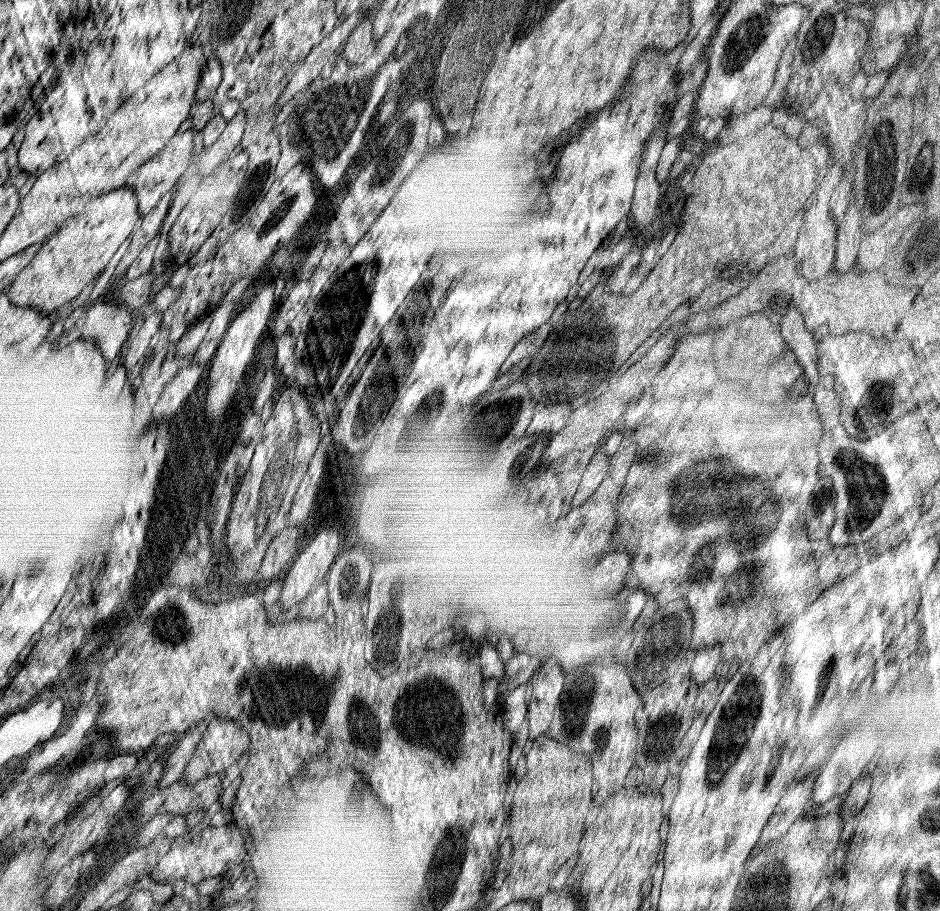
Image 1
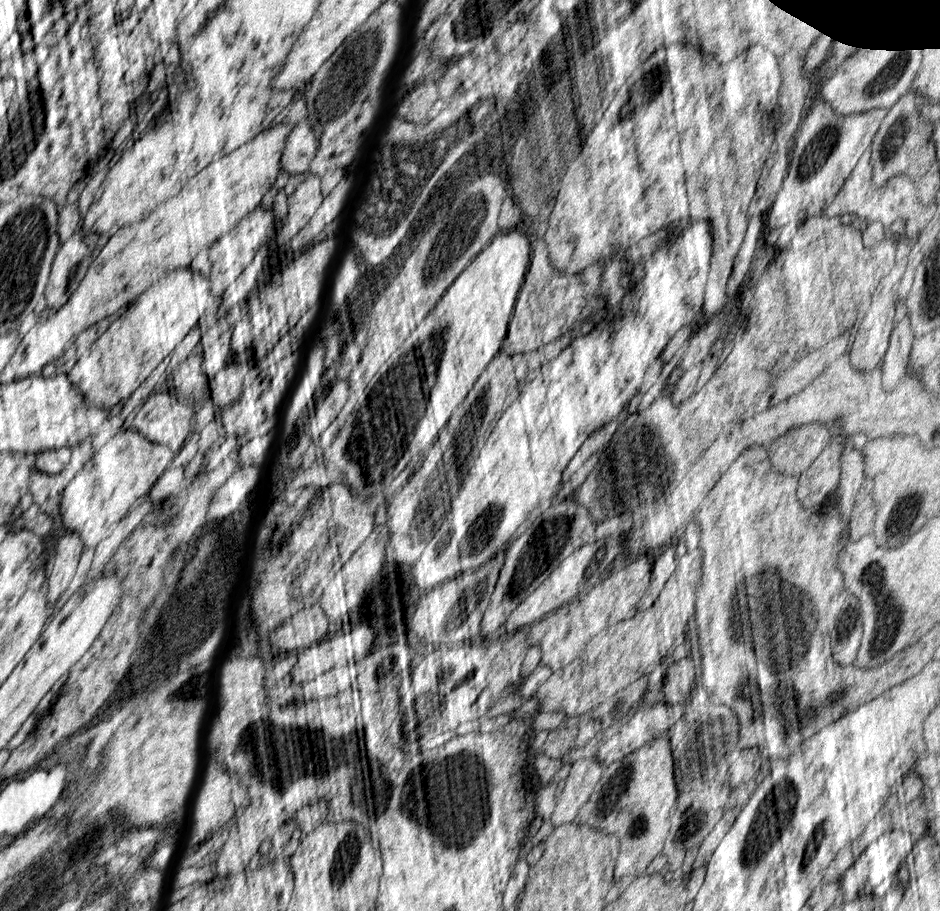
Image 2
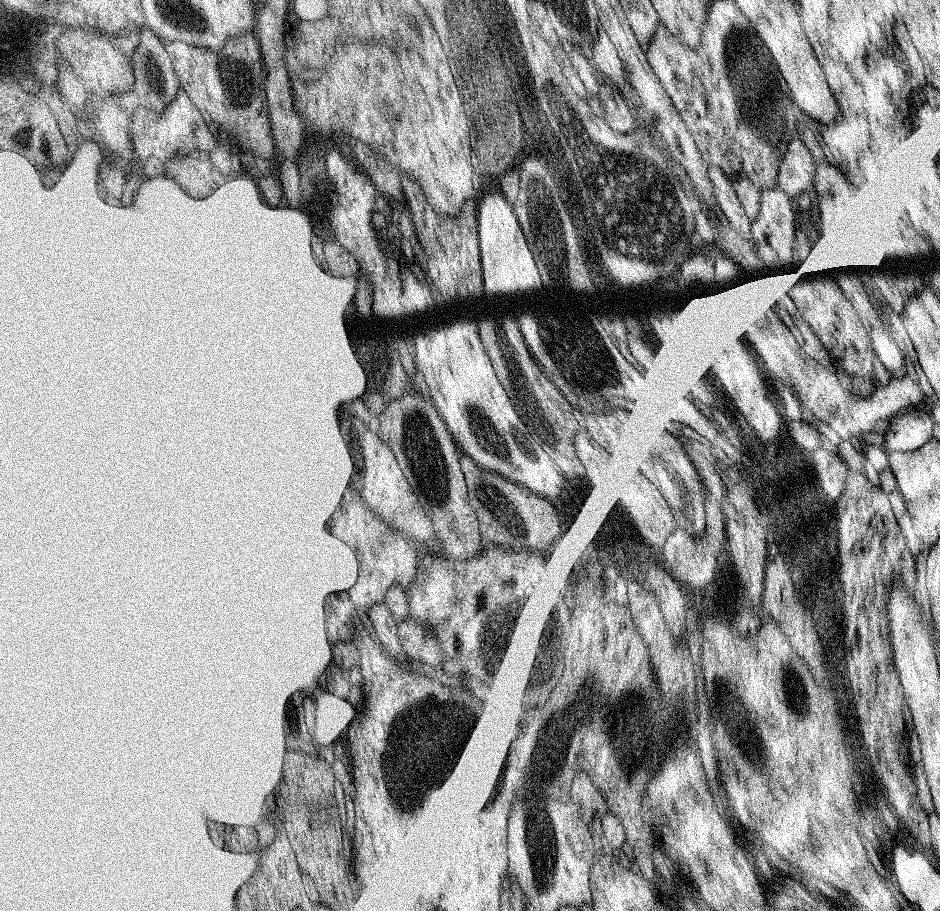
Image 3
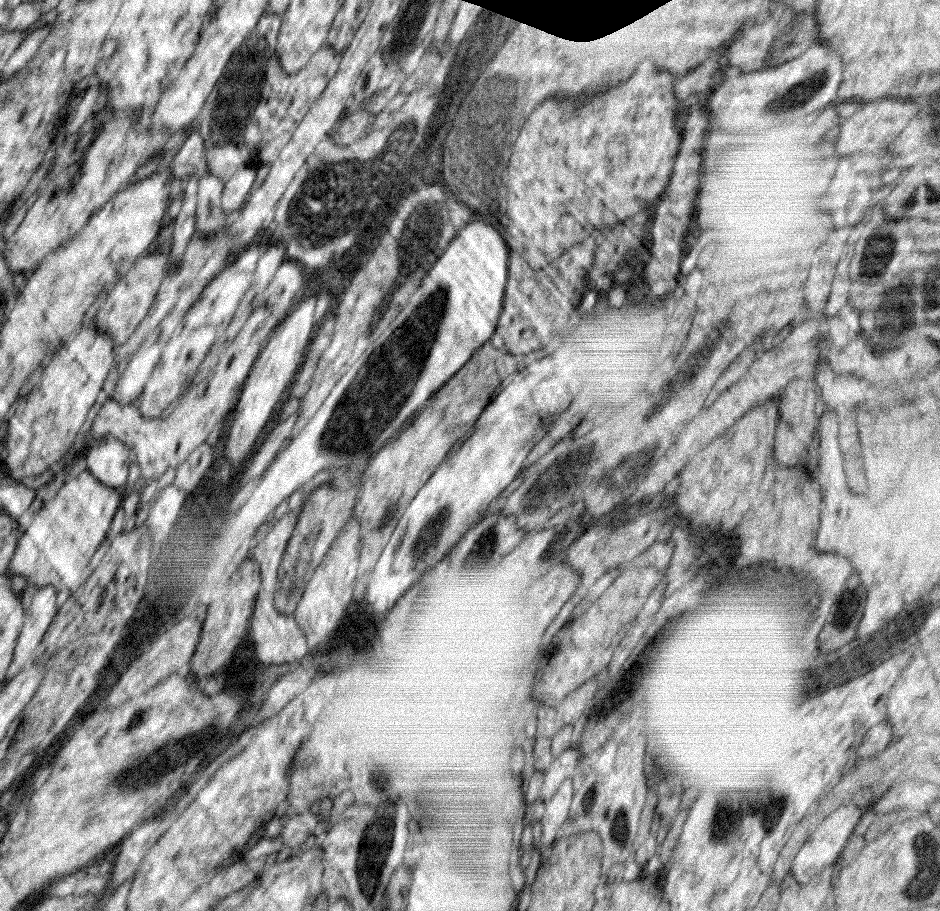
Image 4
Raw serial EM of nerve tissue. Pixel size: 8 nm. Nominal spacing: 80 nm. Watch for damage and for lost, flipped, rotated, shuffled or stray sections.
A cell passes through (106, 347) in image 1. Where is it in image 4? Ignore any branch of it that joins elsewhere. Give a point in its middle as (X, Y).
(109, 462)

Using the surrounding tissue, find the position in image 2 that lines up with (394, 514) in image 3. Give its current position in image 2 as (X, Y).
(556, 596)

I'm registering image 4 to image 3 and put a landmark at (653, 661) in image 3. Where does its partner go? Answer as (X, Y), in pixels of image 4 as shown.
(299, 726)

